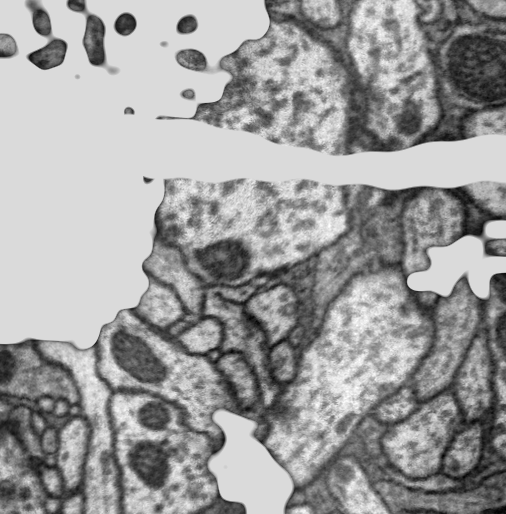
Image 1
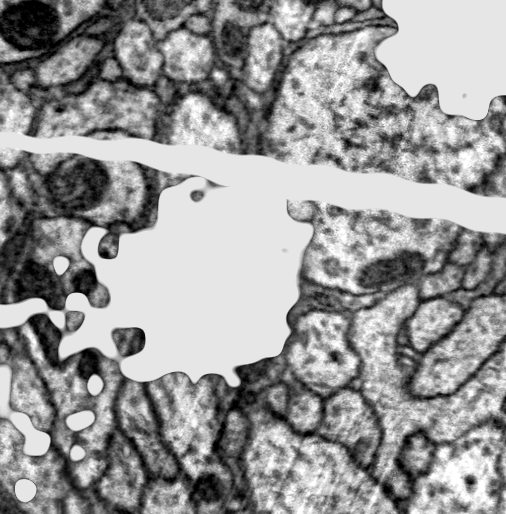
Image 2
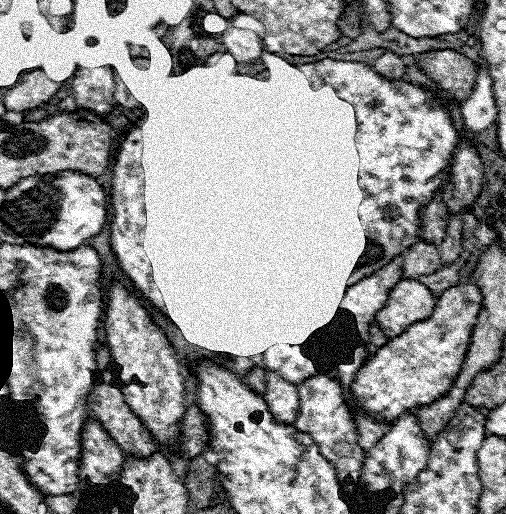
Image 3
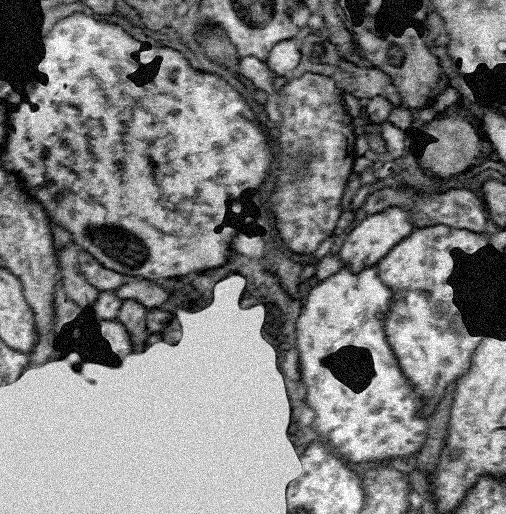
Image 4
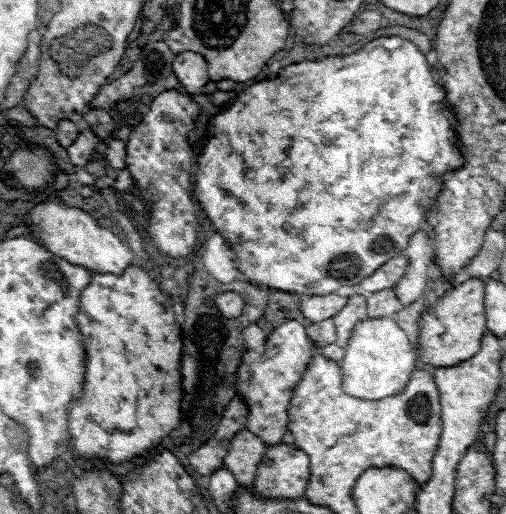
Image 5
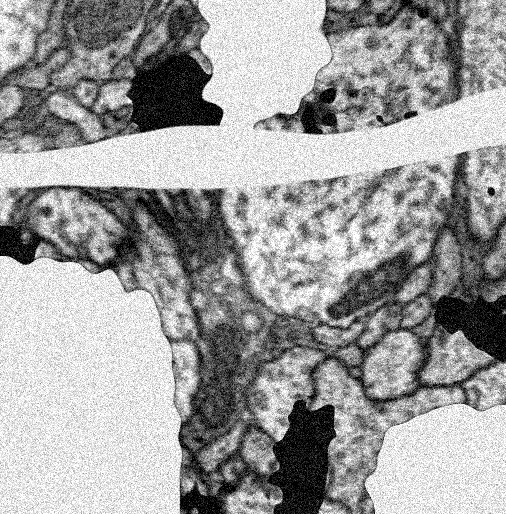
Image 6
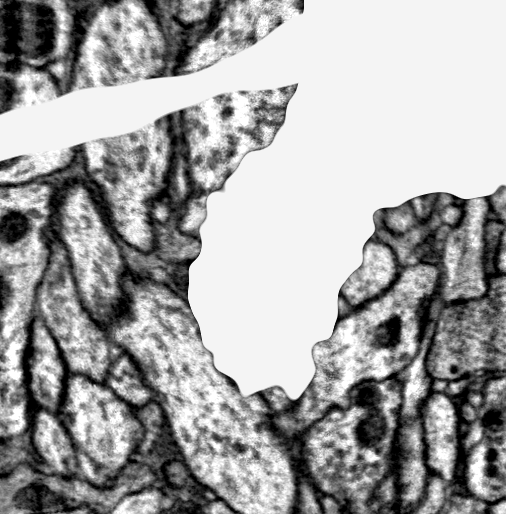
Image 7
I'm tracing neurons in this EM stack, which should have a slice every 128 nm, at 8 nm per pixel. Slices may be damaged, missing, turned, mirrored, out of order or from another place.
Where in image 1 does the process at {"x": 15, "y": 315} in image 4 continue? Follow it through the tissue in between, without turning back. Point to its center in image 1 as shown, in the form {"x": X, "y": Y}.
{"x": 135, "y": 356}

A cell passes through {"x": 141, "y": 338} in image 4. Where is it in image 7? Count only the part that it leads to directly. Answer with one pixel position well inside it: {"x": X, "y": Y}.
{"x": 398, "y": 214}

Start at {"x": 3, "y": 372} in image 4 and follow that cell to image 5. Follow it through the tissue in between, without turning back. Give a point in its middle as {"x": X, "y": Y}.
{"x": 467, "y": 389}

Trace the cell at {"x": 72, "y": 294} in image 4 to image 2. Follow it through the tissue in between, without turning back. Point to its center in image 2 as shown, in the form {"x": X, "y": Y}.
{"x": 500, "y": 188}

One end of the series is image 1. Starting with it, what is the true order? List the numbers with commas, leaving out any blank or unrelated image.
1, 7, 3, 2, 6, 5, 4

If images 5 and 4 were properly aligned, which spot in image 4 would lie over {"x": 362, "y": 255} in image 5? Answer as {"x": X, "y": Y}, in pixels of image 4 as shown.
{"x": 120, "y": 244}

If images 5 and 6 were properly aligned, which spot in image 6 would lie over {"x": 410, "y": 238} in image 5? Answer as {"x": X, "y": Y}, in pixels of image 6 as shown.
{"x": 436, "y": 250}

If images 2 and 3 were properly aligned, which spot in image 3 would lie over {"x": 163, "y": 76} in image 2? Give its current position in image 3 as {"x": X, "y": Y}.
{"x": 124, "y": 114}

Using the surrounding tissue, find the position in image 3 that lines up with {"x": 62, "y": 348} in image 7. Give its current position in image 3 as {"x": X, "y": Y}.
{"x": 106, "y": 417}

